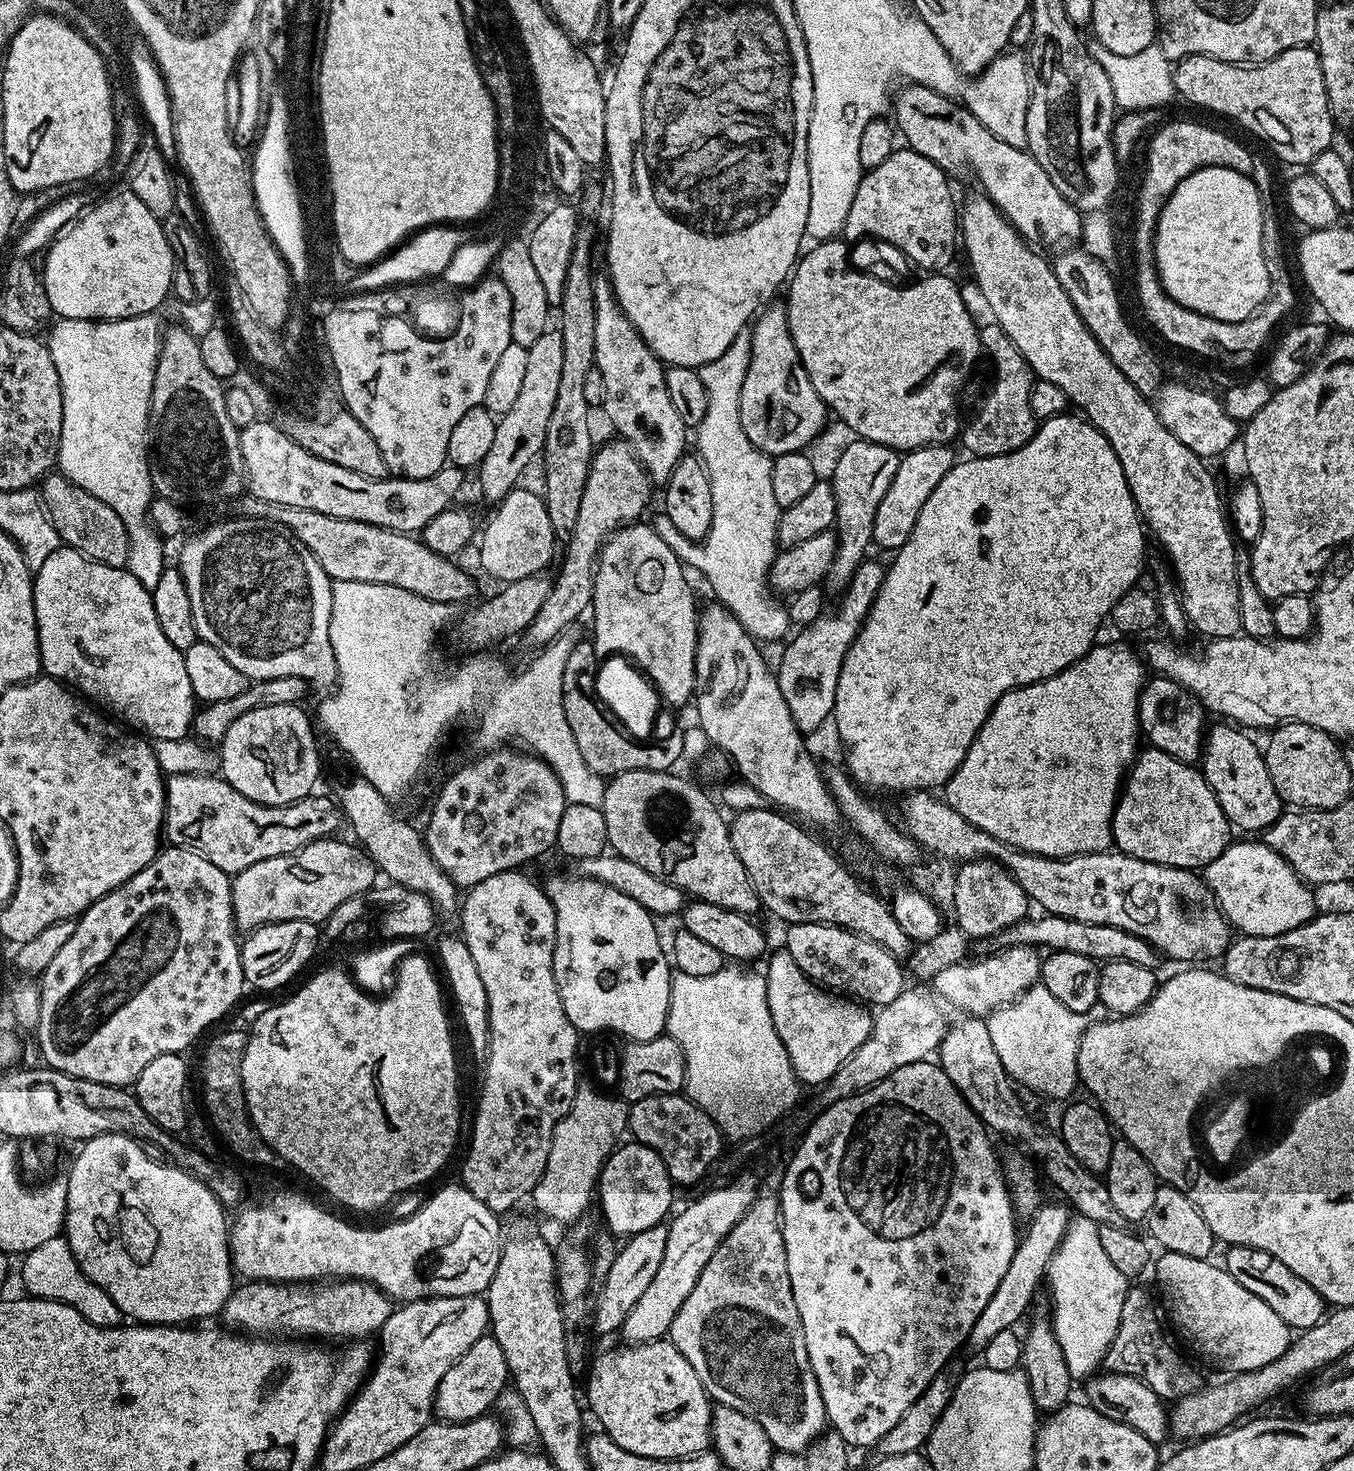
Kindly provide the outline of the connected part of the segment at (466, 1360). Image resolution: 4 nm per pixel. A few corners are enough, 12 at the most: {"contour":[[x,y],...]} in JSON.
{"contour":[[486,1334],[438,1382],[434,1412],[485,1415],[509,1387],[502,1346]]}

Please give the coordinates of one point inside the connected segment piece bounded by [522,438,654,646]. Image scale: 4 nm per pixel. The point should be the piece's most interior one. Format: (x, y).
(618, 488)

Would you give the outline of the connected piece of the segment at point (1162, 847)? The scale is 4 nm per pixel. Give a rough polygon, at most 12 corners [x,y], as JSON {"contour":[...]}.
{"contour":[[1137,755],[1115,851],[1203,870],[1230,825],[1203,771]]}

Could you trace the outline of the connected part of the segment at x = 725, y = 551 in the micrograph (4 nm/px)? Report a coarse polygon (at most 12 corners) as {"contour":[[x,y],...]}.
{"contour":[[752,334],[698,369],[695,451],[714,518],[696,556],[760,642],[788,610],[768,582],[782,511],[740,413]]}

